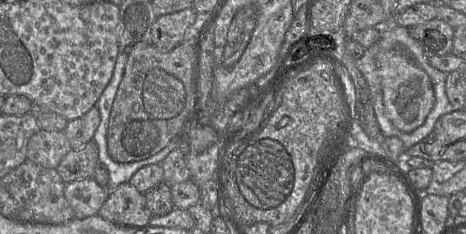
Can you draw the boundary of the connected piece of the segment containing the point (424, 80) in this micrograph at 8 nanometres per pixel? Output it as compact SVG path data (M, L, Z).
M400 50L380 51L376 55L375 69L381 77L381 91L386 116L402 132L411 132L425 121L435 98L428 75Z

